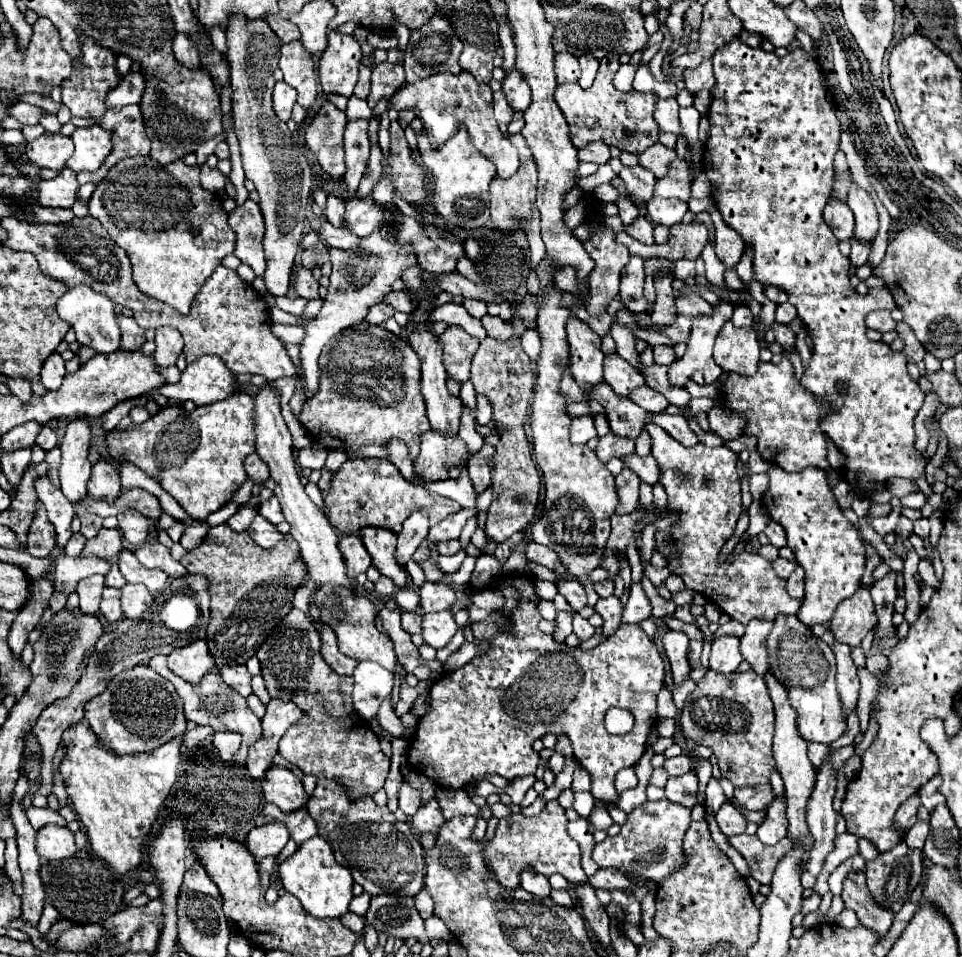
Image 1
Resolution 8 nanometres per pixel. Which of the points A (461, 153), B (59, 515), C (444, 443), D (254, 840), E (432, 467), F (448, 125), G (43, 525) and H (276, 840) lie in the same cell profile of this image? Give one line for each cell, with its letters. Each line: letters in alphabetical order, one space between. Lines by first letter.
A
B
C E
D H
F
G

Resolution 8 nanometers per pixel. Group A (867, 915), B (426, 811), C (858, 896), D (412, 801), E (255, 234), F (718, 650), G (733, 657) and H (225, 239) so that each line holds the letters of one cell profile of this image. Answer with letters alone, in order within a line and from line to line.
A C
B
D
E
F G
H

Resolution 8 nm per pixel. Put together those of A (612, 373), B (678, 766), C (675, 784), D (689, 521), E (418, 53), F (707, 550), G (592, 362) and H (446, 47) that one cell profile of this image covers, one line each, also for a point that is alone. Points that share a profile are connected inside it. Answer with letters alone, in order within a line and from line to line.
A
B
C
D F
E H
G

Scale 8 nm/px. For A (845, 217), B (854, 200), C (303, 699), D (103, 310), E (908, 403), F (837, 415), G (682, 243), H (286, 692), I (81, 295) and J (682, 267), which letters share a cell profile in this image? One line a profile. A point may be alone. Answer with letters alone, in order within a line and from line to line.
A
B
C H
D I
E F
G
J

